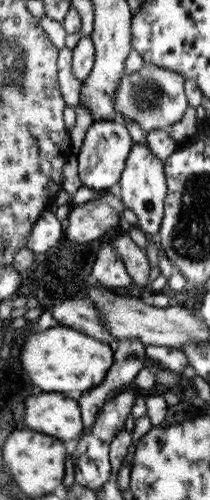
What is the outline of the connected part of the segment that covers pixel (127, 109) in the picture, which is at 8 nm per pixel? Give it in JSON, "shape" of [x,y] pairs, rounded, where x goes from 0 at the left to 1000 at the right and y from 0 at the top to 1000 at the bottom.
{"shape":[[[710,126],[690,128],[690,132],[671,130],[662,140],[643,144],[576,150],[557,176],[533,192],[533,206],[548,222],[567,226],[571,242],[581,238],[624,238],[624,242],[662,250],[662,256],[690,268],[729,258],[800,260],[824,246],[871,234],[871,228],[900,214],[886,192],[876,190],[876,156],[819,140]]]}

